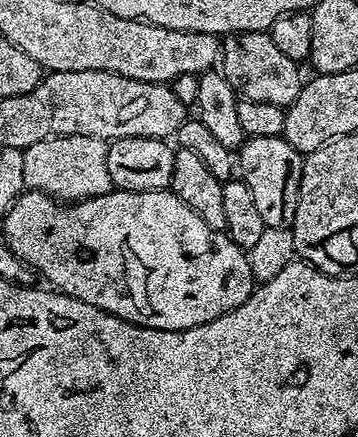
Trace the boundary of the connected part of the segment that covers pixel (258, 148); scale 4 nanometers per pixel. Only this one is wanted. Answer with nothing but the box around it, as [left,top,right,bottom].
[237,136,304,229]

